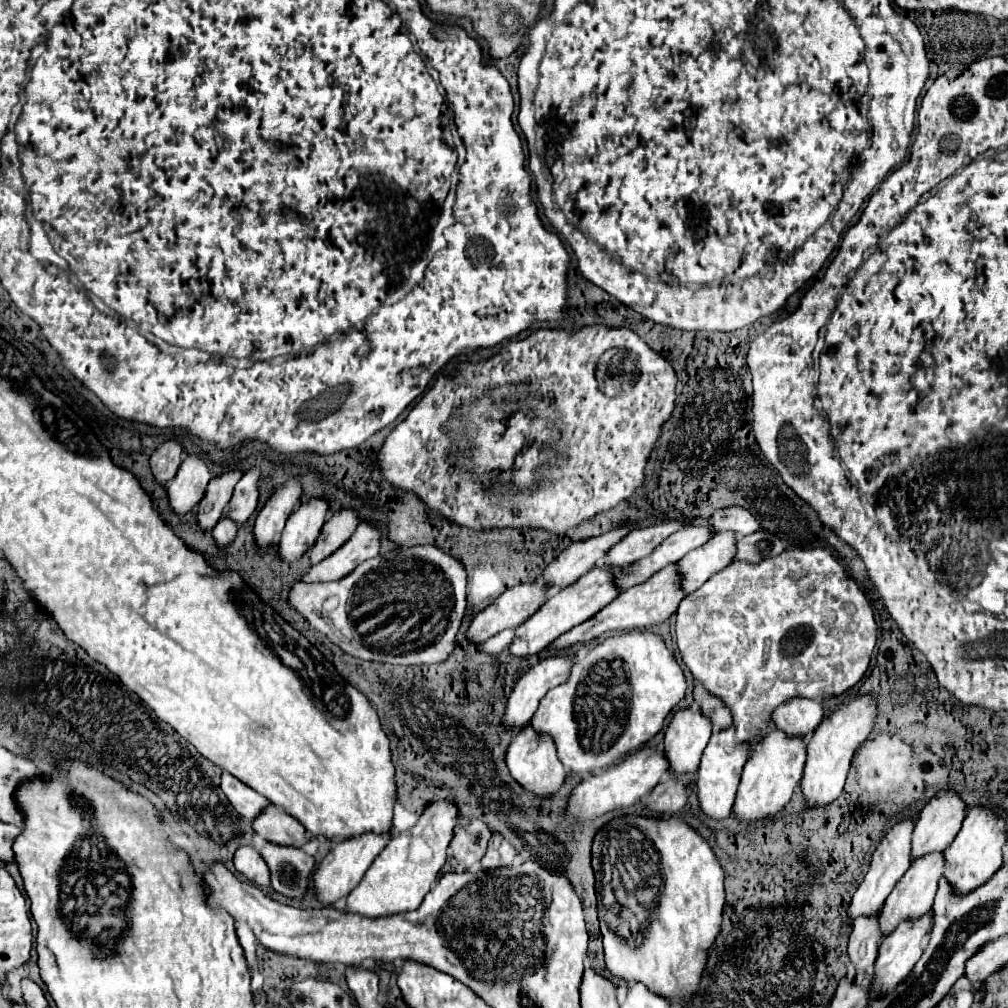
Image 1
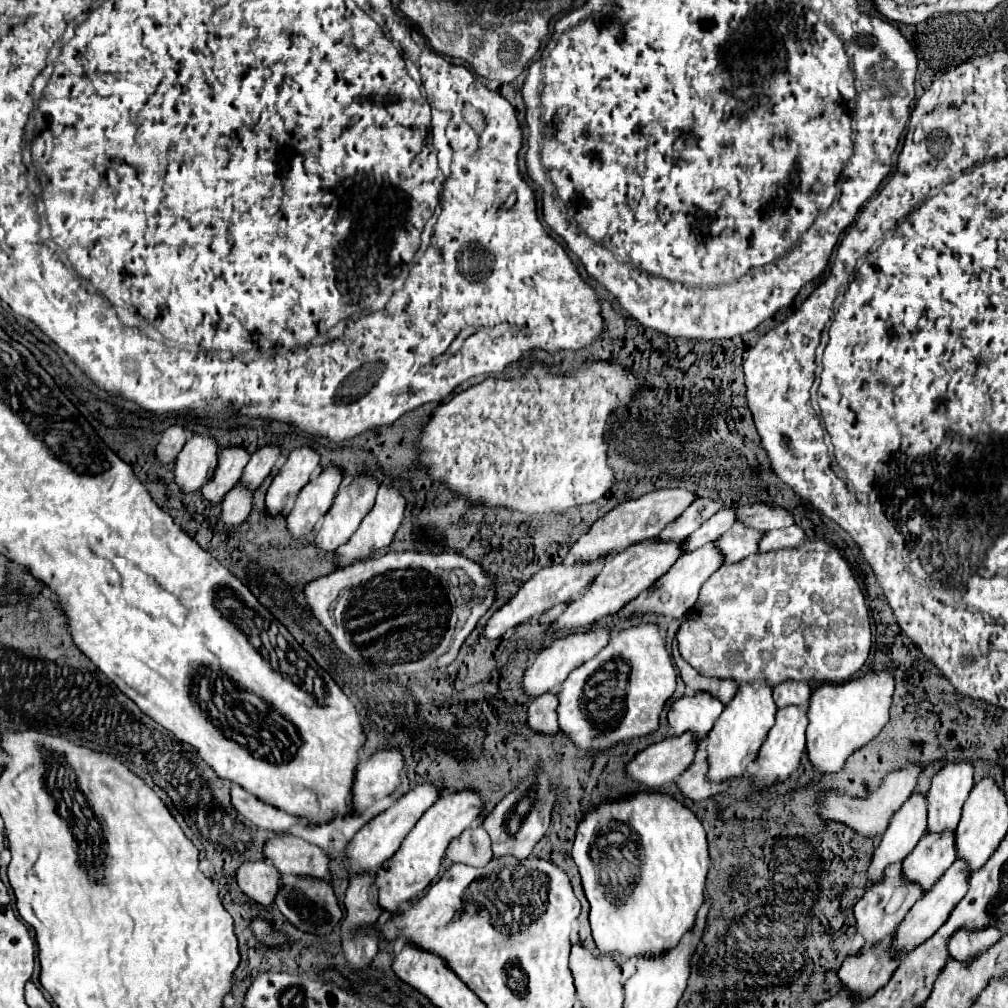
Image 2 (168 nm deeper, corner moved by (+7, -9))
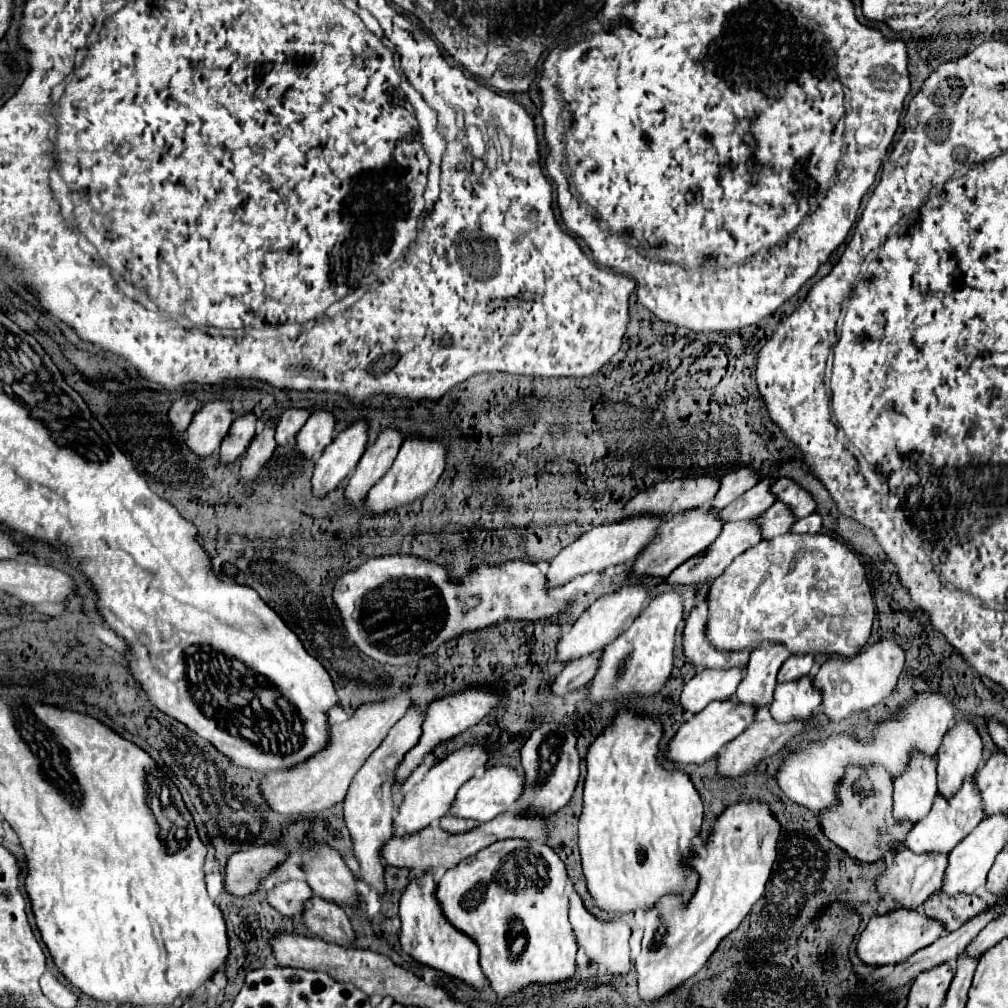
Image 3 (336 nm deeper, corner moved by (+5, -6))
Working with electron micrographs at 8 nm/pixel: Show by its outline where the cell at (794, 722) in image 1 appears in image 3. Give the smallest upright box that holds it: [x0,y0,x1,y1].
[778,655,814,683]

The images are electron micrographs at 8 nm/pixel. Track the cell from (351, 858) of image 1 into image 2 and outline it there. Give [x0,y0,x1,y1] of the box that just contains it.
[346,782,440,874]

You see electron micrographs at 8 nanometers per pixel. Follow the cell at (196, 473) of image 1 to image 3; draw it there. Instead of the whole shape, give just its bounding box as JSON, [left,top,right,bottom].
[184,401,234,457]

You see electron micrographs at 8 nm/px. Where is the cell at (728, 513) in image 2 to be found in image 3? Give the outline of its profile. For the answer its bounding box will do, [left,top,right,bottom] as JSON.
[718,479,774,523]

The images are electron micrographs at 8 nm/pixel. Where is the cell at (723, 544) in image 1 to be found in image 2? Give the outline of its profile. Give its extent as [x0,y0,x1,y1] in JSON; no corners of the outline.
[716,522,764,564]

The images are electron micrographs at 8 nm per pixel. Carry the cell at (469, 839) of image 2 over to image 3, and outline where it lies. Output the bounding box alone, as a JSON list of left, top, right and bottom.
[440,817,480,833]

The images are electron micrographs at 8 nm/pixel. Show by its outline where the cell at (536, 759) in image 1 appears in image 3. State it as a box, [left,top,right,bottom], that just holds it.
[550,653,600,697]

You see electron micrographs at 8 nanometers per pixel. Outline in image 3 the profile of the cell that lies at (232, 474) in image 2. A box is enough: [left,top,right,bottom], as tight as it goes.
[220,413,256,465]

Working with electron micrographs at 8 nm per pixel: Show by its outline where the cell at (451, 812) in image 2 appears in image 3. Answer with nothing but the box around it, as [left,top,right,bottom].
[448,767,524,823]

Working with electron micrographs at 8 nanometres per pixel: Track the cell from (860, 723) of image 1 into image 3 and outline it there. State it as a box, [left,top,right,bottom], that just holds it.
[814,641,904,721]

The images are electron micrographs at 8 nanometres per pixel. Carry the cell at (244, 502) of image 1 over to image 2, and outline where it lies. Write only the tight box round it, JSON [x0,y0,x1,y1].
[242,446,280,486]

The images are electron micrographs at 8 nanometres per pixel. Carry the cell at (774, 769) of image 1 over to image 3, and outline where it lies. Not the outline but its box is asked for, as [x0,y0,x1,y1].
[770,677,820,723]

